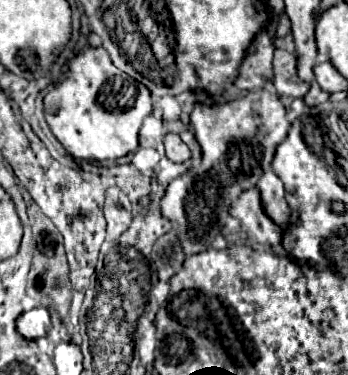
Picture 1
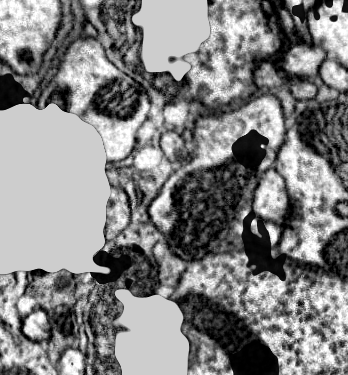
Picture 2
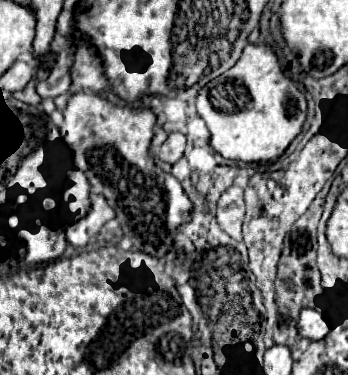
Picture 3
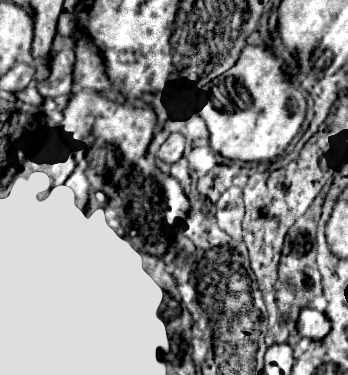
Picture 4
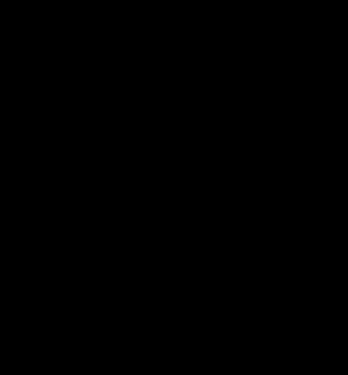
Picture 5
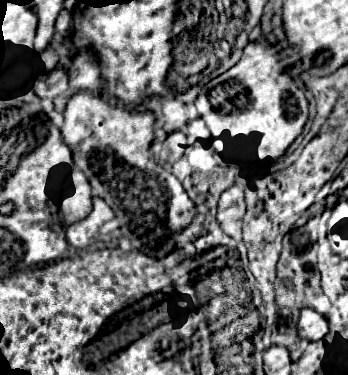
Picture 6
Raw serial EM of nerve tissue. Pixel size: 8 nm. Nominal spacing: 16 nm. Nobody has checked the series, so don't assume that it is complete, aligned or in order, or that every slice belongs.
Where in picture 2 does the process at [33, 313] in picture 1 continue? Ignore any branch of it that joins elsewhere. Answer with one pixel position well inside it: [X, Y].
[36, 326]

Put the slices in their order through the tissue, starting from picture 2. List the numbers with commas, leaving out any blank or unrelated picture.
2, 6, 3, 4, 1

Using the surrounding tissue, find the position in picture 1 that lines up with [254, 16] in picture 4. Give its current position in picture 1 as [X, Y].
[93, 16]

